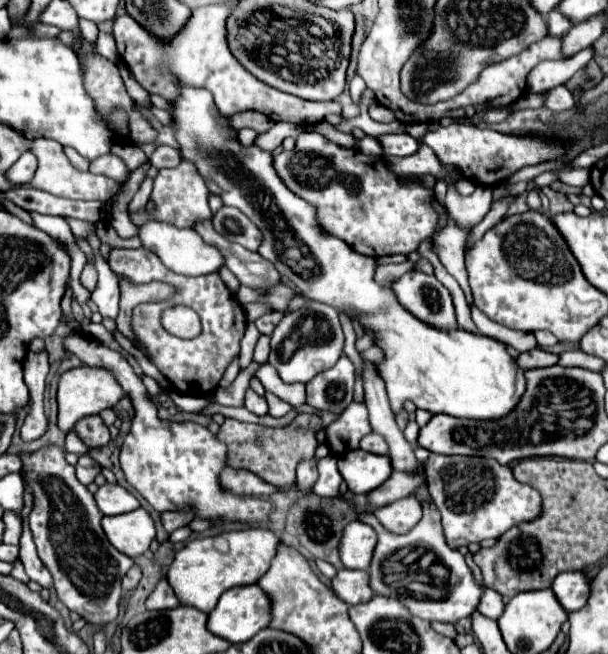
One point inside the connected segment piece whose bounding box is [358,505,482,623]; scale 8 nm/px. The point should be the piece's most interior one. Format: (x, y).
(419, 569)

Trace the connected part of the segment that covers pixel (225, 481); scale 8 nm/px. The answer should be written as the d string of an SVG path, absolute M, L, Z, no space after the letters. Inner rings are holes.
M226 467L222 471L222 477L220 477L222 485L232 491L232 493L242 493L242 495L254 495L254 497L260 497L260 495L272 495L276 493L276 487L272 483L264 483L262 477L254 475L254 473L248 473L246 469L230 469Z

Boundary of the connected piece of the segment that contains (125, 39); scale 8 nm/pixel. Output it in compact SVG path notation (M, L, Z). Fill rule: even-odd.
M206 5L192 11L190 19L178 31L176 37L158 39L150 31L146 31L136 19L128 13L114 19L114 37L118 45L118 53L124 63L134 73L136 81L152 95L160 95L168 101L180 95L180 87L204 87L212 93L214 103L222 115L234 115L238 111L260 111L272 121L288 121L294 125L308 125L322 121L330 113L340 113L342 107L336 101L306 101L294 95L286 95L254 75L250 75L244 67L228 51L224 23L230 13L228 5Z

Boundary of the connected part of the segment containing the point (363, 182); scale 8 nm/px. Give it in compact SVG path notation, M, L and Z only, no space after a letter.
M302 133L292 151L282 151L274 157L274 169L294 195L302 197L316 209L316 219L320 225L334 237L346 241L360 255L374 259L394 253L406 255L410 251L416 251L416 245L424 237L430 237L436 227L436 211L430 207L430 201L434 197L432 189L426 189L414 181L404 185L400 177L388 171L382 157L368 157L356 149L340 147L320 133Z

